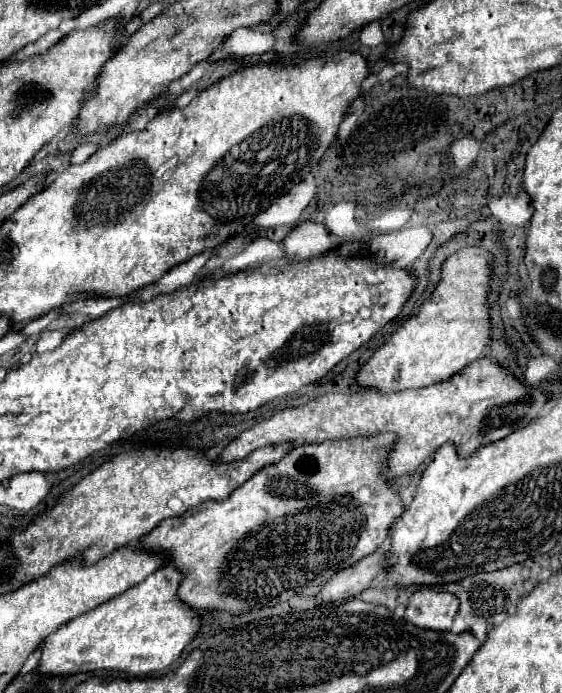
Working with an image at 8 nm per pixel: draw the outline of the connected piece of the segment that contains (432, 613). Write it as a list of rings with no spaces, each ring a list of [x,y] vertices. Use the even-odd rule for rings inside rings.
[[[421,588],[409,598],[405,620],[419,628],[447,632],[451,630],[457,610],[459,598],[455,594],[435,588]]]

